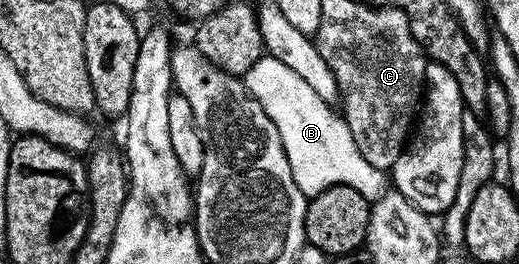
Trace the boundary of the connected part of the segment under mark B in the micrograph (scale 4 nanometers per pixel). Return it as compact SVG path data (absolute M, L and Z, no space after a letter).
M262 56L244 74L243 81L251 96L263 104L263 112L271 116L271 124L279 128L279 140L283 140L283 152L287 152L291 164L291 176L295 176L295 184L299 184L306 199L332 186L350 186L359 196L370 200L381 197L383 171L371 168L371 164L363 160L363 152L355 148L351 128L347 128L344 117L316 95L315 88L311 88L303 76L291 72L291 68L279 64L279 60Z

